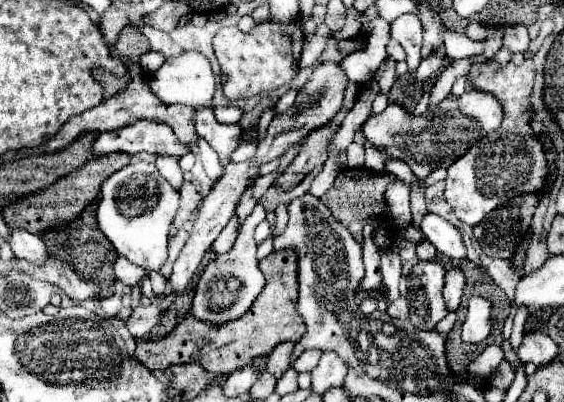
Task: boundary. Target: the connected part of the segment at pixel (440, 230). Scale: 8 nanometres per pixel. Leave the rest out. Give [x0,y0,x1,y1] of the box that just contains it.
[420,213,466,259]

